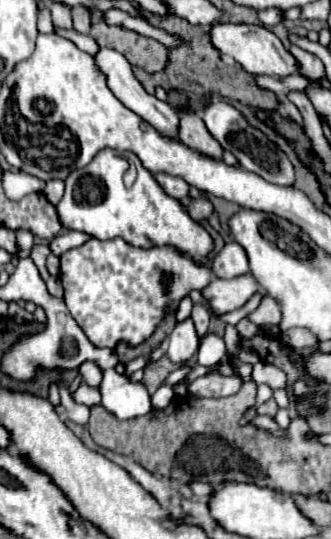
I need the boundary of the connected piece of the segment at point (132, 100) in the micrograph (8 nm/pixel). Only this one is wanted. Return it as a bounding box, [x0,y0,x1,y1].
[95,47,179,139]

